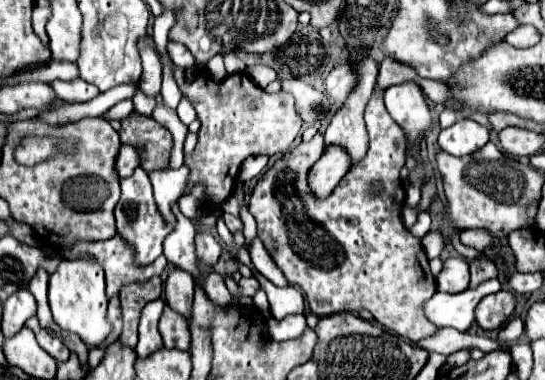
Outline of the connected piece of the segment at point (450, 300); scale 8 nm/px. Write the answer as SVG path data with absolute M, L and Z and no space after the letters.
M488 280L482 282L478 288L468 288L460 294L442 294L436 292L424 306L424 314L430 322L434 322L434 326L444 328L456 328L458 332L466 332L472 322L474 322L474 308L476 304L492 292L498 292L502 288L500 280Z

